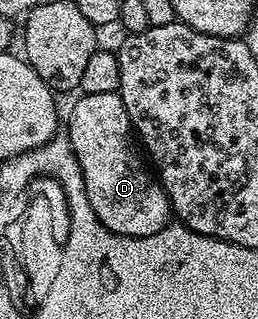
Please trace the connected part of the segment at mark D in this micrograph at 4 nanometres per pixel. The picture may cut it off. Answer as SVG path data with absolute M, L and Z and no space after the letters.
M93 93L80 94L78 98L71 107L71 116L65 119L65 138L71 143L83 174L87 200L99 223L117 235L131 235L134 239L165 229L173 219L171 199L137 150L137 139L121 97L118 93Z

